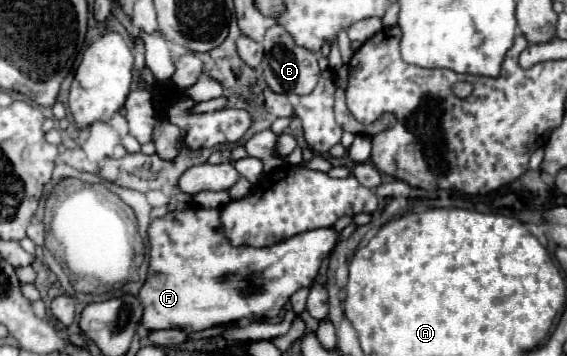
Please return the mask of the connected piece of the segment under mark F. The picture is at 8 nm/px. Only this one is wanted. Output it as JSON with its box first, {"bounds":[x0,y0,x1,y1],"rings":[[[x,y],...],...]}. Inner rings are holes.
{"bounds":[139,206,339,332],"rings":[[[191,206],[153,220],[149,242],[149,274],[139,292],[145,306],[143,328],[197,332],[243,318],[275,318],[291,294],[303,286],[313,286],[319,266],[339,242],[339,232],[329,226],[297,234],[297,238],[287,238],[267,248],[233,248],[221,230],[219,210]]]}

